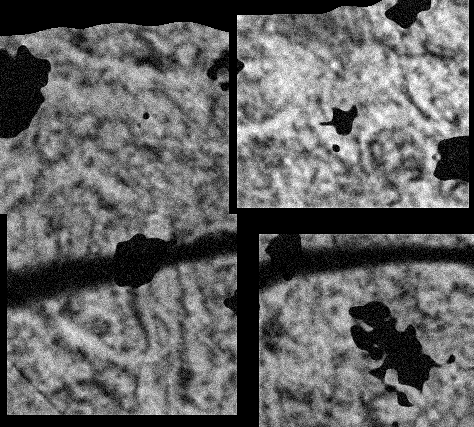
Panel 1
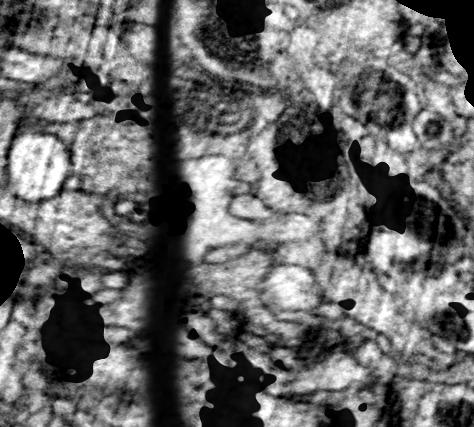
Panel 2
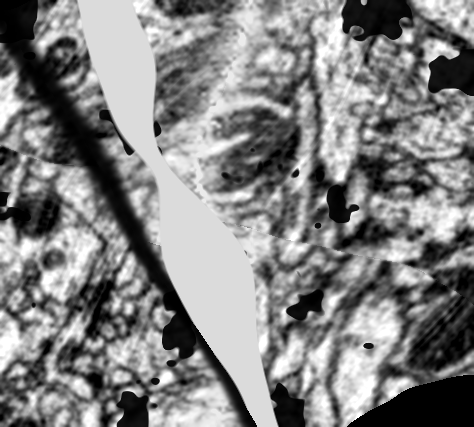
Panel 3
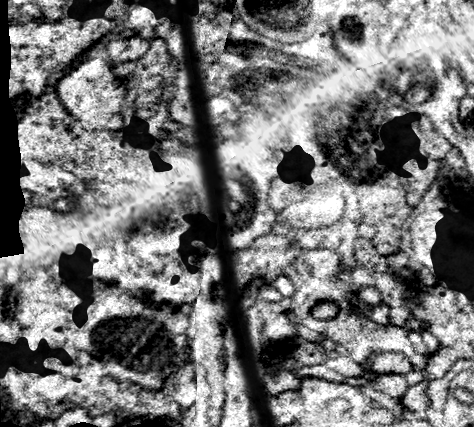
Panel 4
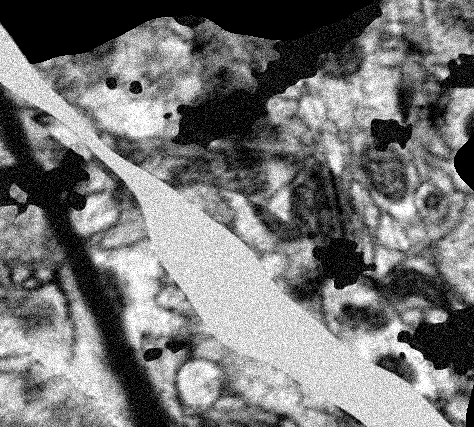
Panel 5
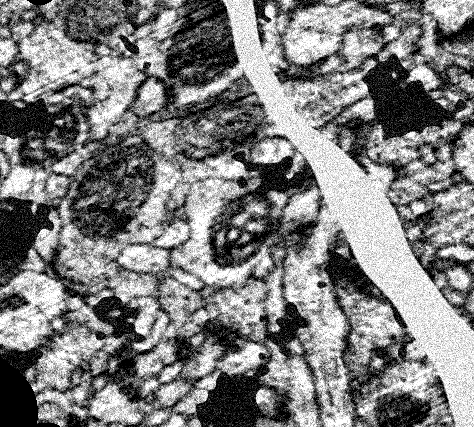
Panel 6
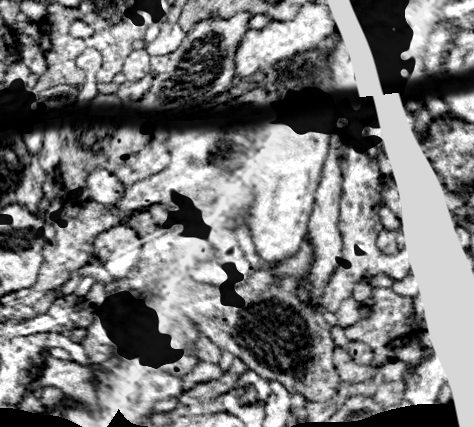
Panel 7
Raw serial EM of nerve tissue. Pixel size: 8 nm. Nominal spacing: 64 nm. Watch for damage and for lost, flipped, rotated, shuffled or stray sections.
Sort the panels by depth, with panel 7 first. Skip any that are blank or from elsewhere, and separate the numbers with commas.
7, 5, 2, 6, 1, 4, 3

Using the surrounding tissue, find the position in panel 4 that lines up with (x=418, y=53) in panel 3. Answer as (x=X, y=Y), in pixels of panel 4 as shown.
(x=114, y=72)

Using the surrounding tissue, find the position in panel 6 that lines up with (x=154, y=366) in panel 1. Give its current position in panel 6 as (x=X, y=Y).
(x=337, y=376)

